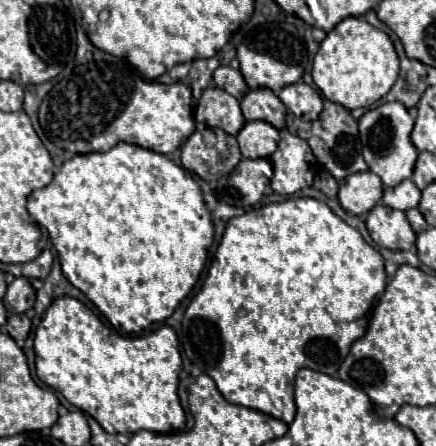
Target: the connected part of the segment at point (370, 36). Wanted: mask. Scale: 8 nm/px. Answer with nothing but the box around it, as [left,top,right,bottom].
[312,17,400,109]

